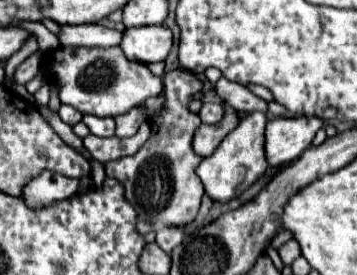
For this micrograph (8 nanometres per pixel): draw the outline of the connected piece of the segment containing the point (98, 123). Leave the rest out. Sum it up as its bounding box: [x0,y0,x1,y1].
[83,114,115,136]

